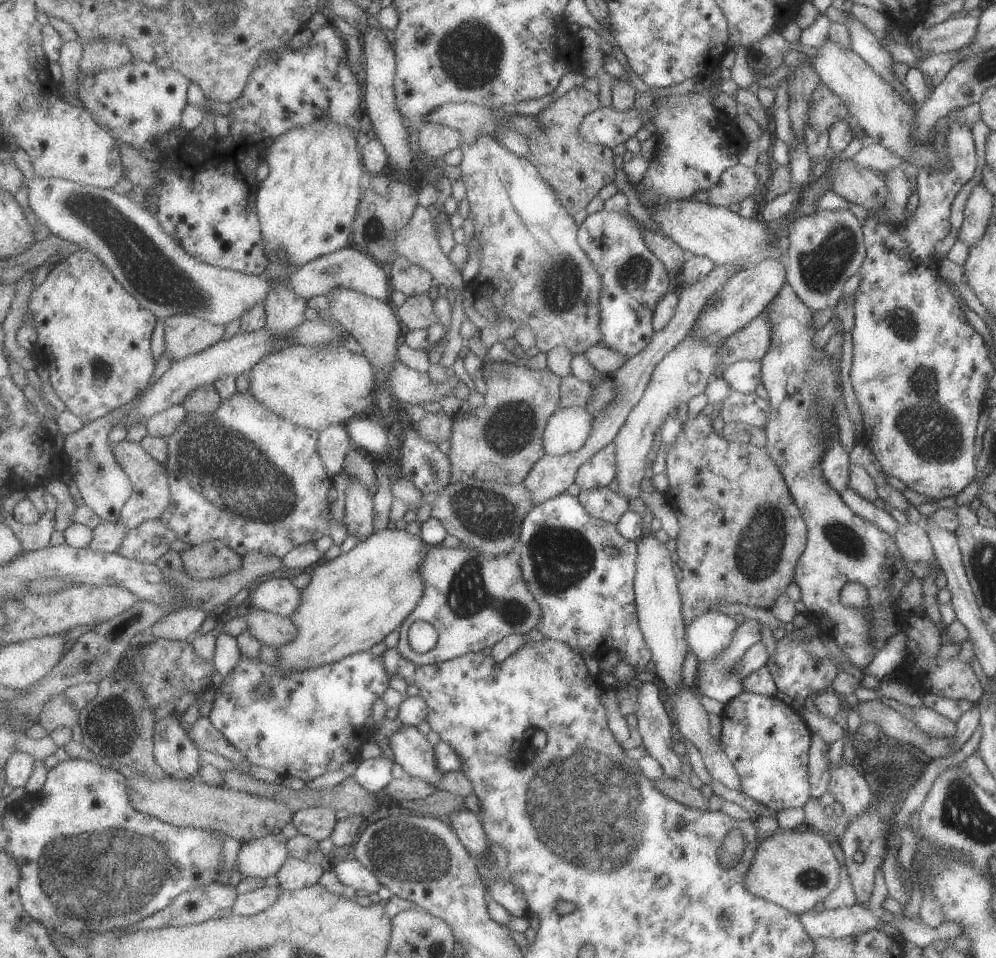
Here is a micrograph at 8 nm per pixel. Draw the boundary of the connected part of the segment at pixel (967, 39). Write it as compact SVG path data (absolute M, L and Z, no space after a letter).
M971 15L952 16L942 24L928 29L924 28L924 24L918 24L908 34L907 41L910 48L917 44L922 52L958 52L974 41L978 28L979 18Z

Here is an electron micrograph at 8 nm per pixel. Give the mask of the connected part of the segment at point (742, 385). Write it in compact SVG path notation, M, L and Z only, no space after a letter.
M737 361L729 365L721 375L731 390L740 393L762 392L761 362L760 361Z

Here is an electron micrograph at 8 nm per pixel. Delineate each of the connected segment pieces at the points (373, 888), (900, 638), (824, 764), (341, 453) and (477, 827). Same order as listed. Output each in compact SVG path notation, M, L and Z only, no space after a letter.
M338 859L331 866L346 885L352 886L360 894L380 893L384 884L370 868L359 859Z
M899 632L899 634L892 636L875 655L872 663L862 671L863 675L871 674L881 680L884 676L892 674L900 664L904 664L909 656L906 646L909 639L904 632Z
M814 734L809 749L809 784L811 799L819 799L827 792L829 784L830 768L829 768L829 747L824 740Z
M343 423L322 431L319 444L320 455L324 463L328 464L328 471L332 472L333 477L345 471L346 458L350 450L356 447L347 426Z
M465 809L450 818L459 833L460 839L474 856L482 855L489 850L491 841L485 830L486 824L482 821L480 822L478 814L474 814L472 810Z

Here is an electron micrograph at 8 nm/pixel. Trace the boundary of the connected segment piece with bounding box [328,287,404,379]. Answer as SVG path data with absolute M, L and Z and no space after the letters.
M336 287L328 296L330 316L342 324L365 350L365 356L374 364L383 378L390 376L400 361L398 349L404 332L398 309L392 302L372 297L350 287Z

